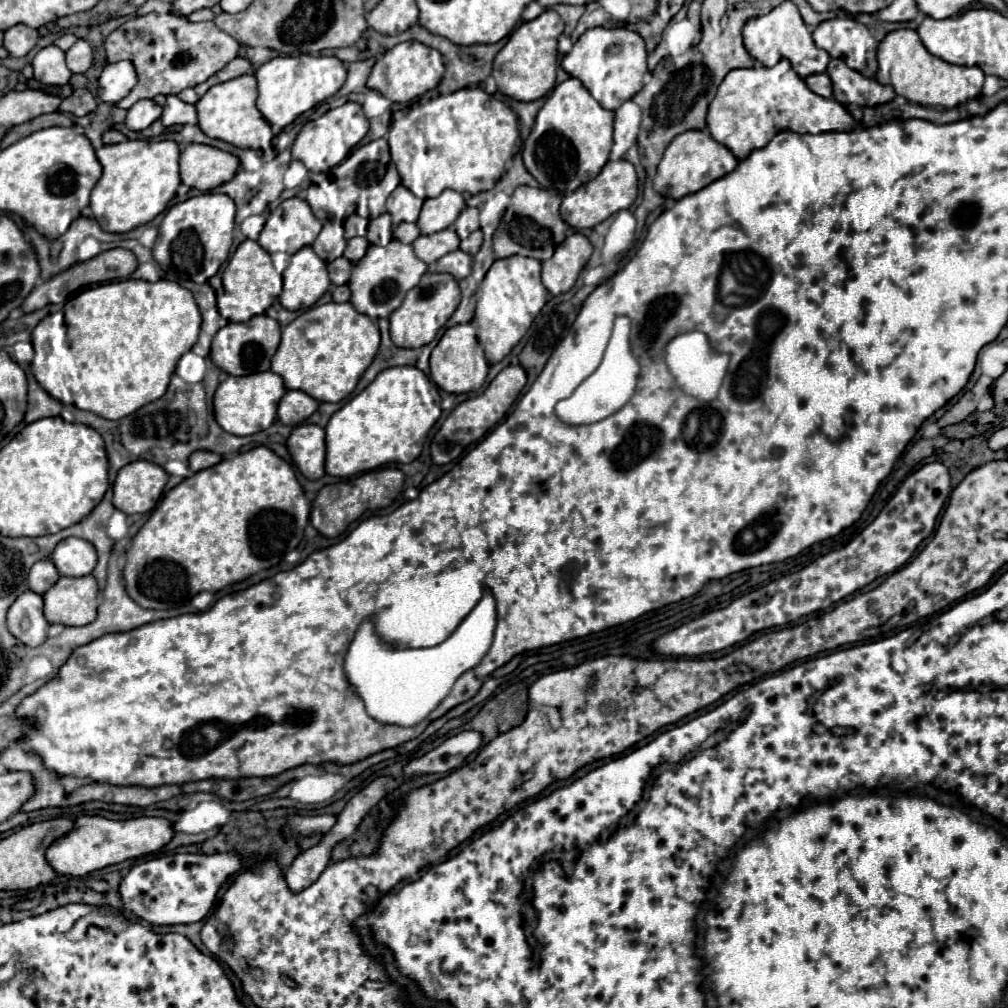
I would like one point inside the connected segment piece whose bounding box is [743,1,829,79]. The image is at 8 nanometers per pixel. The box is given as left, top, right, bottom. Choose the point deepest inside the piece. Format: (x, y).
(781, 34)

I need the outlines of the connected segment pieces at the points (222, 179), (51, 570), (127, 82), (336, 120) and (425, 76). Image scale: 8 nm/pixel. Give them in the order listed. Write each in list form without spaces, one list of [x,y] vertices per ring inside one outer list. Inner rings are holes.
[[[187,145],[181,153],[181,181],[199,191],[227,183],[239,169],[239,159],[211,145]]]
[[[43,559],[43,561],[37,561],[29,575],[27,575],[27,583],[29,583],[29,589],[43,595],[55,581],[59,579],[59,573],[55,569],[55,565],[49,561],[49,559]]]
[[[131,61],[109,63],[99,77],[99,99],[105,103],[119,103],[137,83],[137,73]]]
[[[345,103],[337,109],[329,109],[319,119],[305,123],[305,127],[299,131],[291,147],[291,153],[309,171],[315,171],[315,173],[329,171],[331,167],[339,165],[349,155],[349,151],[365,137],[367,131],[369,131],[369,121],[363,115],[363,107],[359,103]]]
[[[405,41],[395,45],[393,49],[389,49],[387,53],[383,53],[375,67],[371,69],[367,87],[379,91],[381,95],[385,95],[387,99],[395,101],[395,103],[407,103],[419,95],[423,95],[425,91],[433,89],[439,85],[441,77],[445,73],[445,65],[443,65],[443,57],[437,49],[431,49],[419,41]]]

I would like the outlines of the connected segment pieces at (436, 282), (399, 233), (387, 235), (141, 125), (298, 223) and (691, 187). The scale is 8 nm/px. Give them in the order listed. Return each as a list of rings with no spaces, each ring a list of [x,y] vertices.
[[[427,271],[419,285],[415,285],[403,303],[389,315],[391,323],[391,341],[397,347],[423,347],[431,343],[437,335],[437,331],[447,323],[447,319],[453,315],[455,307],[459,305],[461,291],[459,283],[455,281],[453,275],[449,273],[437,273],[437,271]]]
[[[401,223],[395,229],[395,239],[399,239],[401,243],[413,243],[419,237],[419,227],[415,223]]]
[[[383,213],[377,219],[369,221],[367,227],[367,241],[373,245],[387,245],[393,239],[393,231],[391,231],[391,215]]]
[[[143,99],[143,101],[137,101],[129,111],[127,111],[127,127],[133,129],[133,131],[143,131],[147,129],[153,121],[157,121],[161,117],[161,111],[163,107],[157,105],[155,101],[151,99]]]
[[[293,197],[293,199],[285,199],[267,219],[257,243],[269,251],[269,253],[277,253],[277,251],[283,251],[283,253],[297,253],[301,247],[305,245],[311,245],[315,241],[315,237],[319,235],[321,231],[321,221],[311,213],[311,207],[307,201],[299,199],[299,197]]]
[[[685,131],[681,135],[677,135],[671,141],[671,145],[667,147],[667,151],[657,167],[653,187],[663,197],[681,199],[689,193],[695,193],[699,189],[707,187],[715,179],[721,179],[723,175],[731,173],[737,167],[737,163],[739,161],[735,159],[735,155],[731,155],[731,151],[727,147],[723,147],[715,139],[711,139],[709,131]]]

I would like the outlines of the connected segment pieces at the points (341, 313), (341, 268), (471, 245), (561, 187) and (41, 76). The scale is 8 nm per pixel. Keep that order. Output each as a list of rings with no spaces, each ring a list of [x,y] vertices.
[[[331,301],[331,303],[307,309],[283,329],[281,345],[271,361],[271,371],[283,377],[287,389],[307,391],[307,395],[311,395],[317,401],[339,403],[353,393],[353,389],[357,387],[357,381],[361,379],[365,369],[371,365],[377,349],[379,349],[379,327],[367,315],[357,313],[351,303]]]
[[[339,257],[329,263],[329,277],[333,285],[345,285],[351,277],[351,263],[345,257]]]
[[[473,231],[465,241],[461,241],[461,249],[465,253],[469,253],[469,255],[475,255],[479,251],[481,243],[483,243],[483,233],[481,231]]]
[[[571,77],[563,83],[559,83],[549,93],[545,105],[541,107],[537,121],[535,121],[535,127],[523,145],[523,161],[525,161],[527,171],[539,181],[541,187],[555,189],[561,195],[569,195],[577,187],[589,183],[591,179],[595,179],[599,175],[599,171],[603,169],[603,165],[609,159],[611,147],[613,147],[613,111],[603,109],[591,97],[591,93],[579,83],[579,79]]]
[[[57,45],[39,49],[31,65],[35,71],[35,79],[45,85],[65,85],[73,75],[65,65],[65,53]]]

